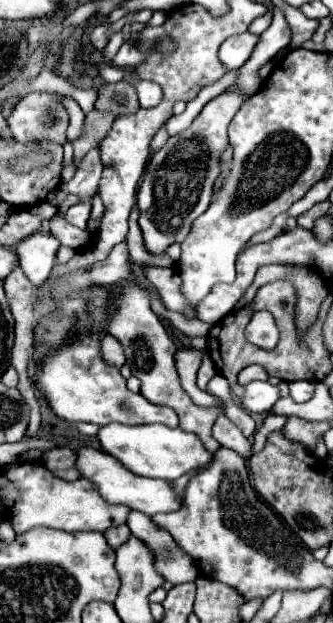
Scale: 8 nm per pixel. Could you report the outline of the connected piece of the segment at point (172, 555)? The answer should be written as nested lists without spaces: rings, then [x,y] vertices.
[[[130,512],[128,526],[136,538],[140,538],[154,554],[154,566],[164,580],[176,584],[192,582],[198,578],[198,568],[194,560],[176,544],[168,530],[152,522],[150,516],[142,512]]]

